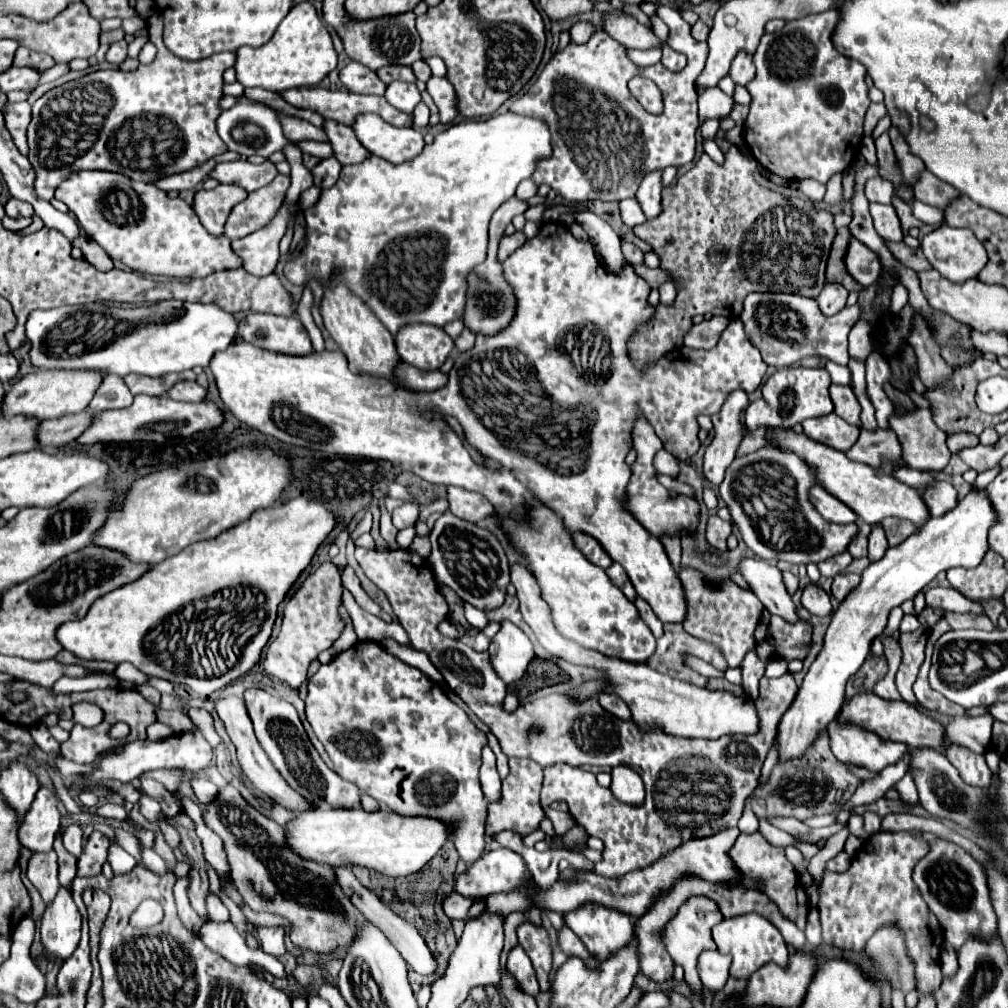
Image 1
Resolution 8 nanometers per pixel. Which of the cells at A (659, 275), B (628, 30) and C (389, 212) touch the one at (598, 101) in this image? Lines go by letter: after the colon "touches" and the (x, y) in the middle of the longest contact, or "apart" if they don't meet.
A: apart
B: touches (615, 39)
C: touches (549, 132)

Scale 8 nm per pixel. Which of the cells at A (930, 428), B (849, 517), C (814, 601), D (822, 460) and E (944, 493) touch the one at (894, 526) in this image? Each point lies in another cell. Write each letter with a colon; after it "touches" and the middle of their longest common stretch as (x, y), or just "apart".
A: apart
B: apart
C: apart
D: touches (901, 520)
E: apart

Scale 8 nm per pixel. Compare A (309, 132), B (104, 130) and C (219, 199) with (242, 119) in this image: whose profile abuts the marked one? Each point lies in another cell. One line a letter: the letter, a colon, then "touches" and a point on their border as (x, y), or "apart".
A: touches (282, 127)
B: touches (218, 132)
C: apart

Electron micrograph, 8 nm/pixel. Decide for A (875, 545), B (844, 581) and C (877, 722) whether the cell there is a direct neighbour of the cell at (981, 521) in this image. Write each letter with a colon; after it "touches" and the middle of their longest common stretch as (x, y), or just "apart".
A: touches (881, 557)
B: touches (852, 589)
C: touches (840, 708)

